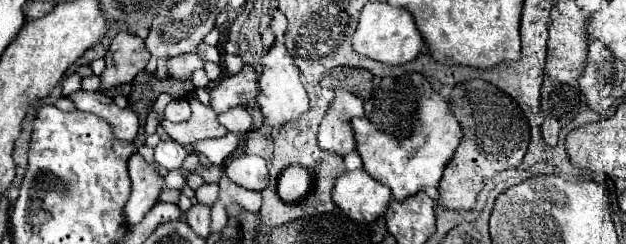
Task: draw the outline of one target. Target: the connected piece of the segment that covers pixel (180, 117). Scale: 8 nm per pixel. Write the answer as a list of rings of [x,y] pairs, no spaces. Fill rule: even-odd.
[[[185,98],[171,100],[167,104],[167,120],[169,122],[185,122],[189,116],[191,116],[191,108],[189,108],[189,102]]]

